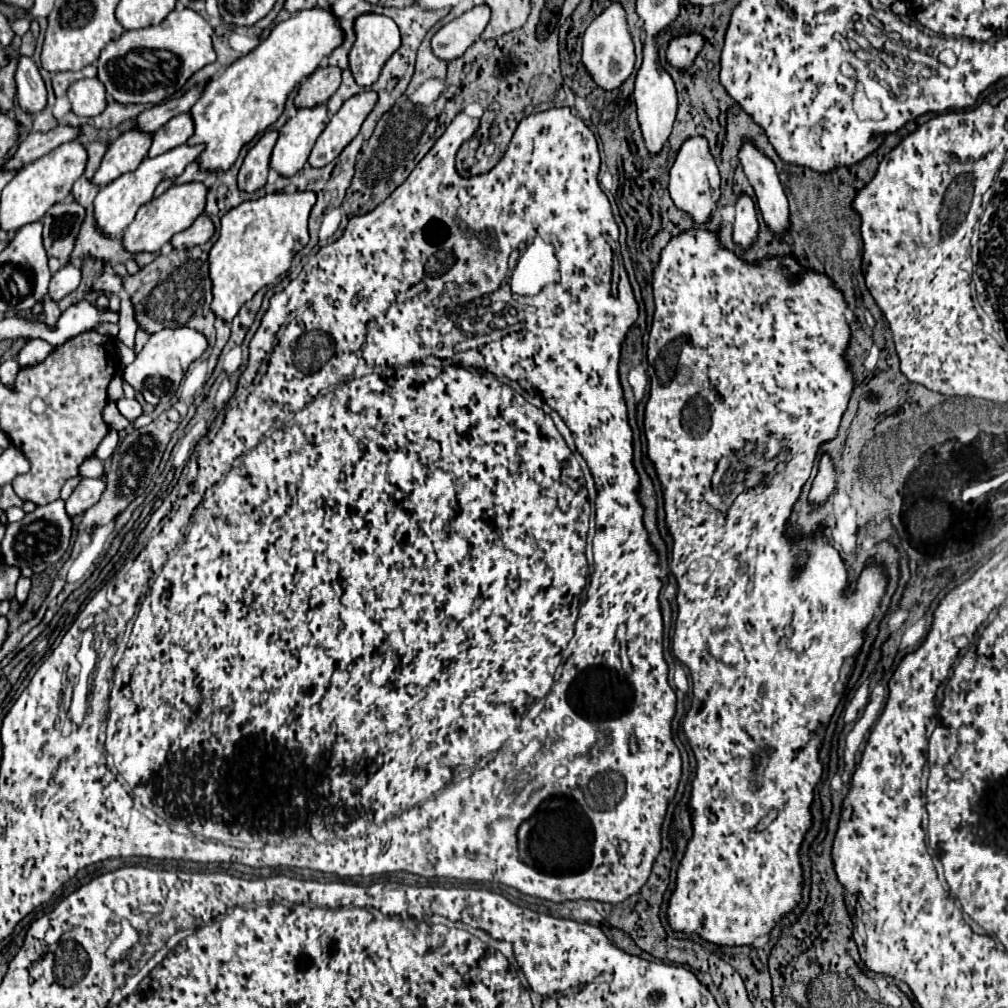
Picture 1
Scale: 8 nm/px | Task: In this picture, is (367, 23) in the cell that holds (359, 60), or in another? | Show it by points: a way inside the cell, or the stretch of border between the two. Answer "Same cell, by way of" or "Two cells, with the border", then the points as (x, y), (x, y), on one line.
Same cell, by way of (361, 50)

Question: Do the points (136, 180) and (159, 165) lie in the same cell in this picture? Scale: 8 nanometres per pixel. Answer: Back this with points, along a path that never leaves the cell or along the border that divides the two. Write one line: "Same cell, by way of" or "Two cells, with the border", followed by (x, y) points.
Same cell, by way of (147, 170)

